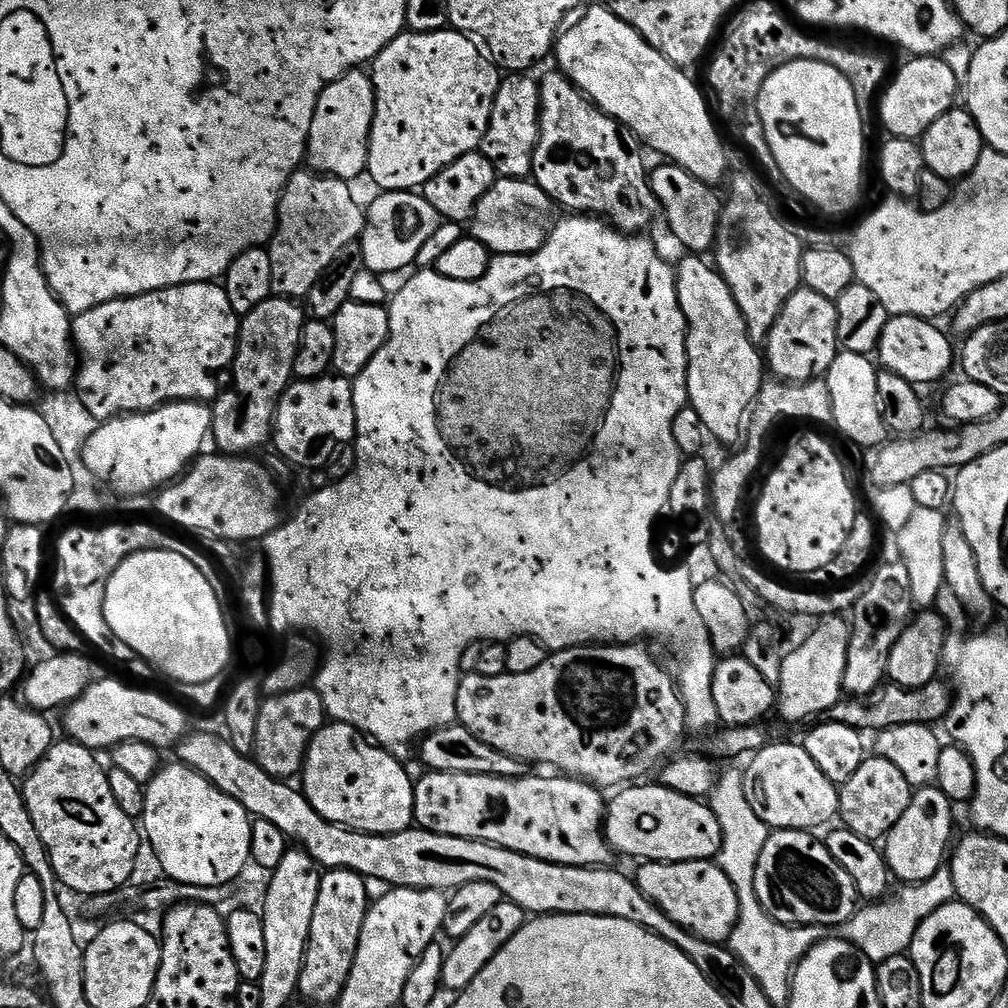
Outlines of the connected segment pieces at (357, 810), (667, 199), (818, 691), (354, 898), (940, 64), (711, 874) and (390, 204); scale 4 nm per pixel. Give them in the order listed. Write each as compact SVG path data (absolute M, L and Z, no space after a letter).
M335 722L325 723L324 727L317 732L315 738L312 739L312 745L308 747L308 755L304 758L304 766L302 769L302 777L304 776L304 784L302 783L302 791L304 797L310 802L310 806L318 813L323 820L329 820L331 824L340 824L344 828L350 828L354 832L368 832L372 836L389 836L395 832L404 832L414 824L414 787L413 777L408 777L408 772L395 760L393 753L389 749L373 742L364 733L358 731L357 728L351 728L348 724L337 724Z
M671 162L661 163L661 168L652 168L650 183L652 192L659 200L662 216L668 219L668 228L676 235L682 247L692 254L708 254L713 251L716 231L720 225L721 197L716 197L717 189L710 184L703 184L691 176L684 168Z
M842 616L825 617L814 635L792 654L785 656L780 667L780 682L778 685L778 713L788 722L800 722L816 714L829 713L830 709L843 697L846 658L849 654L849 638L851 625Z
M334 868L321 875L298 989L299 995L304 995L312 1004L335 1005L344 992L370 907L368 888L364 884L367 884L365 877L345 868Z
M918 56L909 59L909 64L900 68L896 77L883 89L878 100L878 116L884 123L889 137L900 136L904 140L916 140L923 137L924 132L942 114L946 114L957 103L956 76L957 69L947 65L947 59L934 56Z
M661 860L644 862L634 872L637 886L665 912L675 924L698 938L715 944L724 944L732 936L734 926L740 917L738 894L734 882L722 874L720 865L711 860L691 860L663 864Z
M383 192L367 205L364 232L360 239L363 262L367 271L379 276L394 274L415 263L422 245L442 222L430 202L418 192Z

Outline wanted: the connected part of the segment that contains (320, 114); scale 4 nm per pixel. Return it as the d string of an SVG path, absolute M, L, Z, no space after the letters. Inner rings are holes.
M353 70L342 74L322 90L318 106L314 106L314 122L310 122L306 164L321 176L356 182L368 170L368 143L374 122L374 86L367 71Z

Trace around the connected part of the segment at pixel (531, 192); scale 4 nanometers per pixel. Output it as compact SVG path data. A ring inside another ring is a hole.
M500 178L494 186L490 186L490 190L486 190L482 202L478 202L476 212L470 221L470 227L472 227L470 236L471 239L486 245L489 253L496 256L528 256L531 252L538 251L550 238L553 228L558 223L556 212L558 213L557 205L531 179L506 180Z

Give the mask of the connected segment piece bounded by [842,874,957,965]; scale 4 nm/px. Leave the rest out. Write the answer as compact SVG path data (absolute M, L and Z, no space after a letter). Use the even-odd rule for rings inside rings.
M937 874L926 878L926 882L909 884L901 889L894 900L888 898L883 902L868 902L857 907L855 914L842 925L843 939L859 948L860 953L875 965L886 962L886 958L905 955L911 949L914 934L918 934L918 926L922 926L934 910L957 899L954 878L950 874Z

